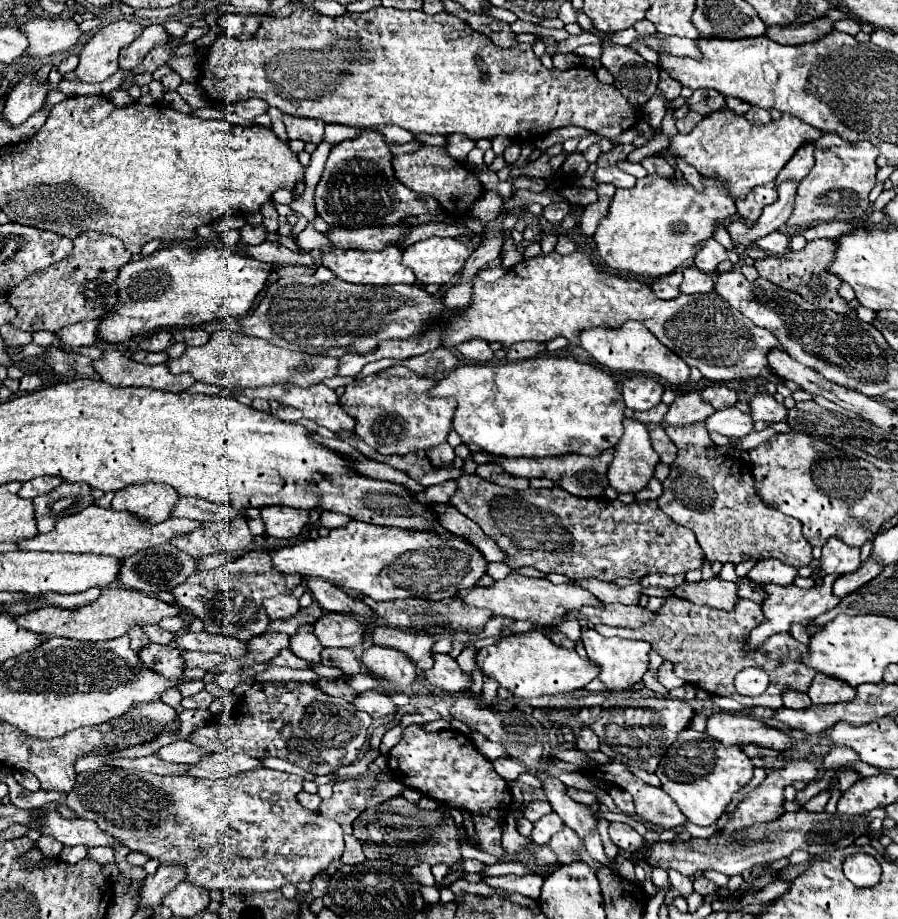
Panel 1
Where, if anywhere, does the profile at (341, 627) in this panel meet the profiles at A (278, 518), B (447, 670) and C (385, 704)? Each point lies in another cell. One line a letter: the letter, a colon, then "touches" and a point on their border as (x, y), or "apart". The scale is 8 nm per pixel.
A: apart
B: apart
C: apart

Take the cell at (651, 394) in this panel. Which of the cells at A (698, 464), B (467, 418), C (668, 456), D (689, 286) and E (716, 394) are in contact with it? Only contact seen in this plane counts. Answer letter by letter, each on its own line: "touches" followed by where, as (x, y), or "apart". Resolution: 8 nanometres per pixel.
A: apart
B: touches (623, 400)
C: apart
D: apart
E: apart

